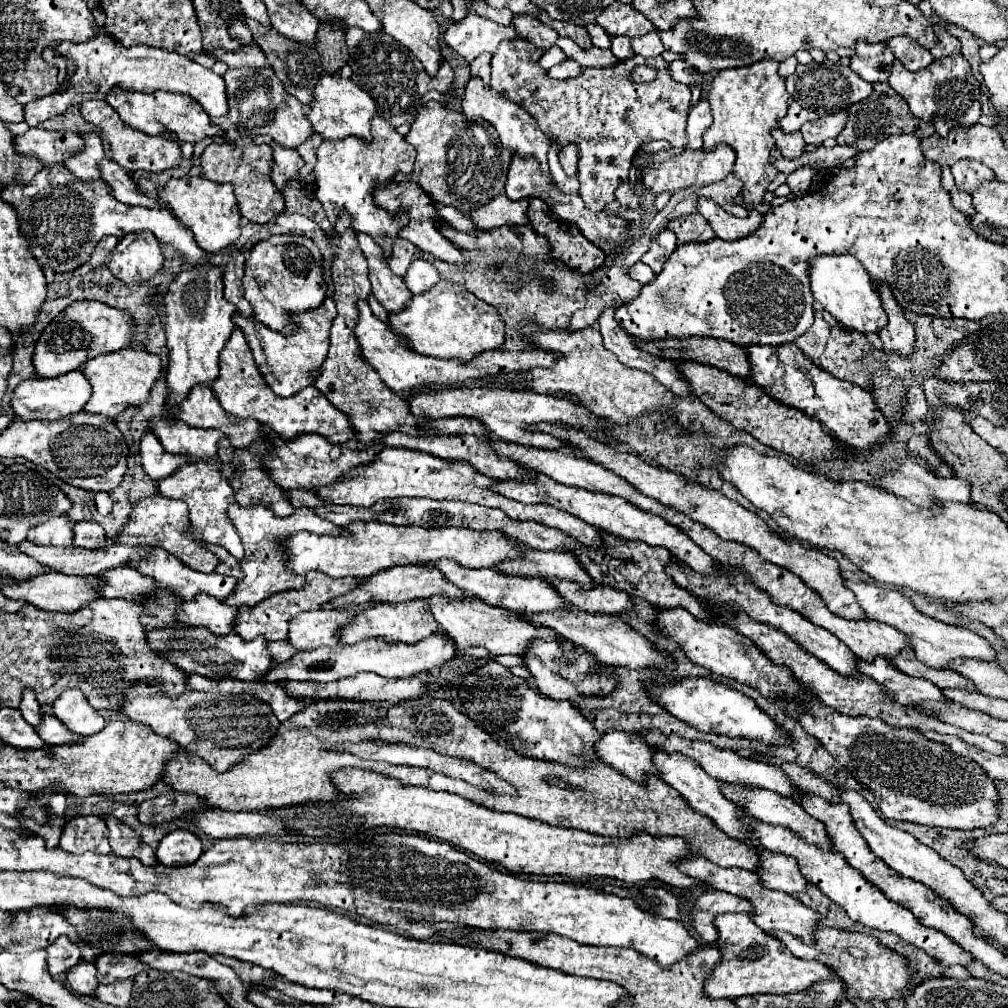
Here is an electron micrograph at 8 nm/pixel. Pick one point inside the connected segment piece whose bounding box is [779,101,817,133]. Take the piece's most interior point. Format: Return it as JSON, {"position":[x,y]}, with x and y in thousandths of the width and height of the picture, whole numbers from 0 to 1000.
{"position":[790,115]}

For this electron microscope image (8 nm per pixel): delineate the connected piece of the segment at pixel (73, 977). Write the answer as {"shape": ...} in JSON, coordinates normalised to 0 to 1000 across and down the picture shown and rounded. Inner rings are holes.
{"shape":[[[80,951],[72,961],[68,961],[68,965],[66,965],[66,975],[68,975],[68,979],[70,979],[72,983],[76,983],[76,985],[94,987],[94,983],[96,983],[96,979],[98,979],[94,955]]]}

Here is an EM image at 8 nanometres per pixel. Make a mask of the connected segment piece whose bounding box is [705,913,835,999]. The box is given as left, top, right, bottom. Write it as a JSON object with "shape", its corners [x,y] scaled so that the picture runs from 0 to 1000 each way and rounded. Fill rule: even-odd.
{"shape":[[[723,906],[711,910],[713,922],[713,941],[717,945],[715,955],[707,961],[703,973],[699,975],[701,989],[707,991],[731,991],[735,987],[751,987],[751,985],[765,985],[765,987],[779,987],[779,985],[793,985],[795,981],[803,981],[807,975],[816,971],[826,971],[828,965],[816,955],[797,953],[787,949],[779,938],[755,924],[743,908]]]}

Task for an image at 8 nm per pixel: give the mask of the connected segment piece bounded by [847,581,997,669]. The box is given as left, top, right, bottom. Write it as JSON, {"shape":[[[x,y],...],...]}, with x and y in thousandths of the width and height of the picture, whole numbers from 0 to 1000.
{"shape":[[[840,576],[840,582],[848,588],[850,596],[854,598],[854,602],[862,614],[886,620],[886,622],[894,624],[898,630],[902,630],[902,634],[906,636],[906,646],[908,646],[910,654],[914,654],[918,660],[928,662],[928,664],[941,664],[941,658],[945,658],[949,654],[969,654],[969,656],[989,658],[989,644],[977,632],[973,632],[957,622],[939,620],[936,616],[916,610],[914,606],[910,606],[906,596],[902,592],[898,592],[896,588],[878,584],[878,582],[870,582],[870,580],[862,580],[862,578],[848,578],[848,576]]]}

